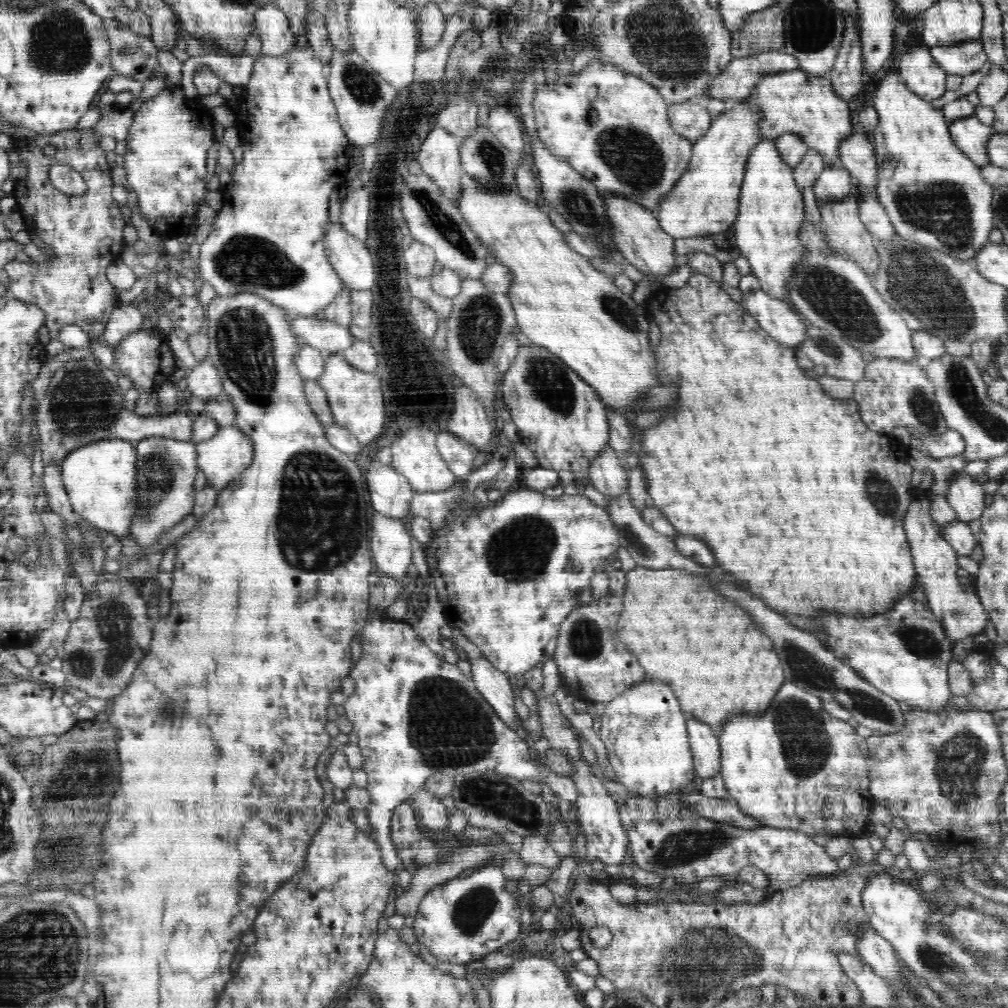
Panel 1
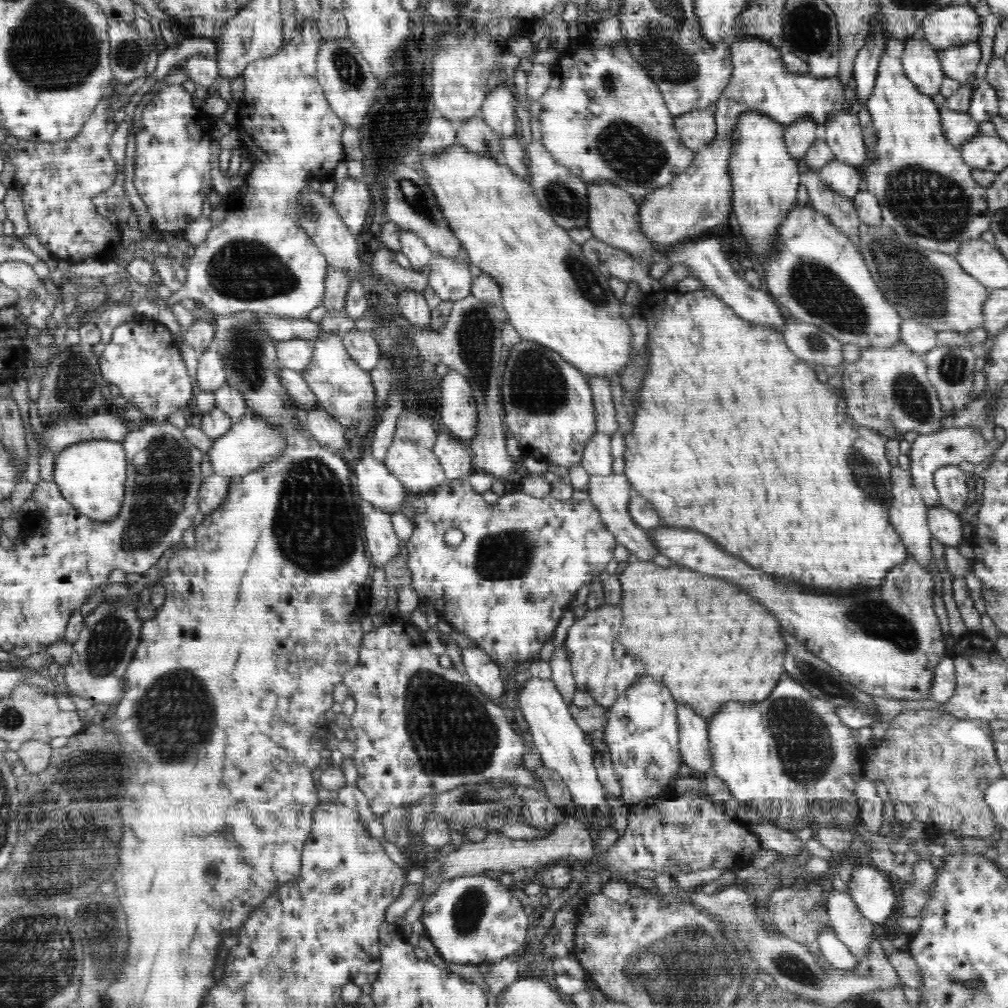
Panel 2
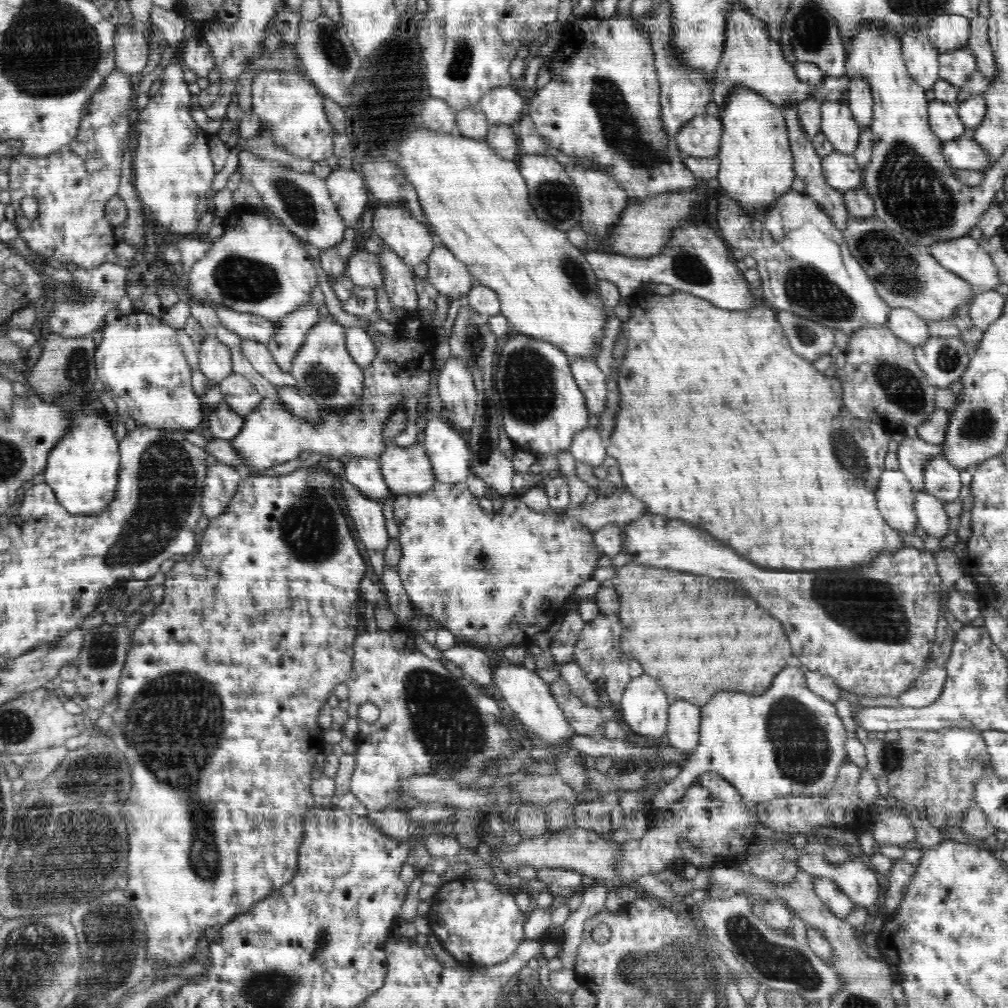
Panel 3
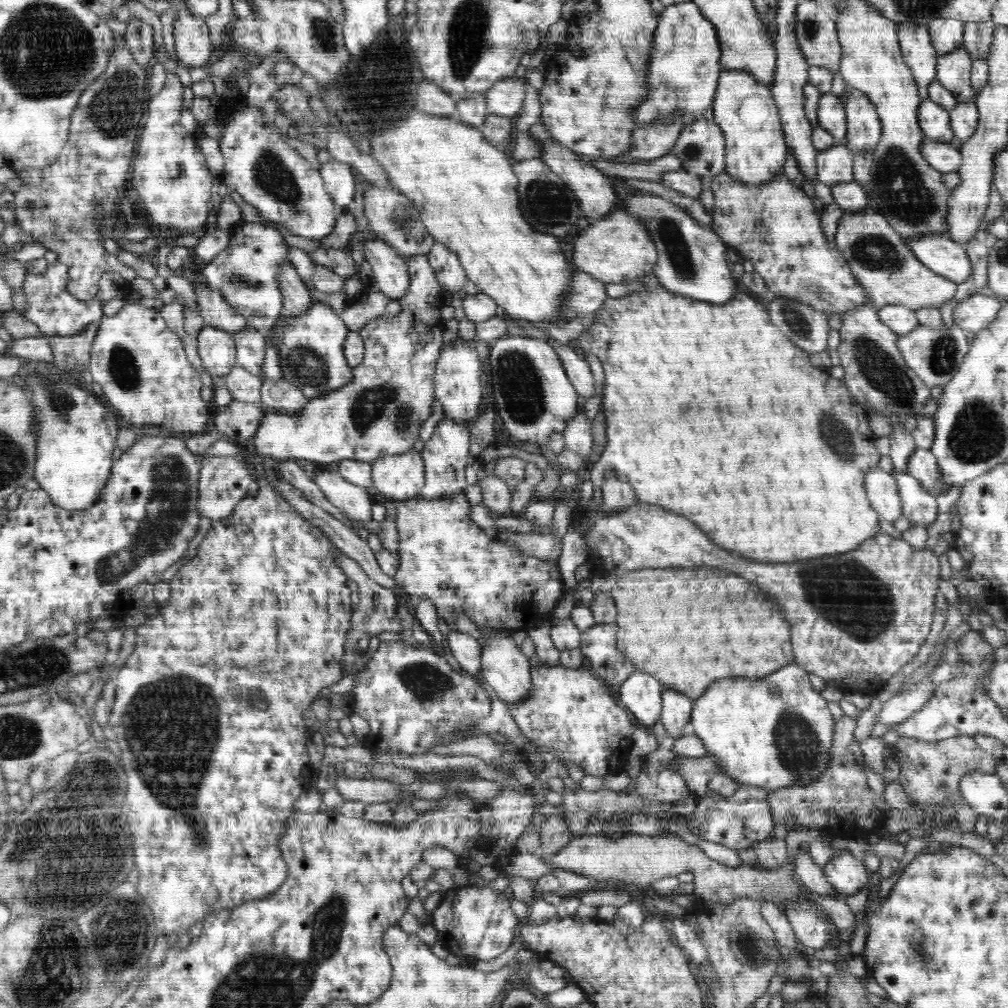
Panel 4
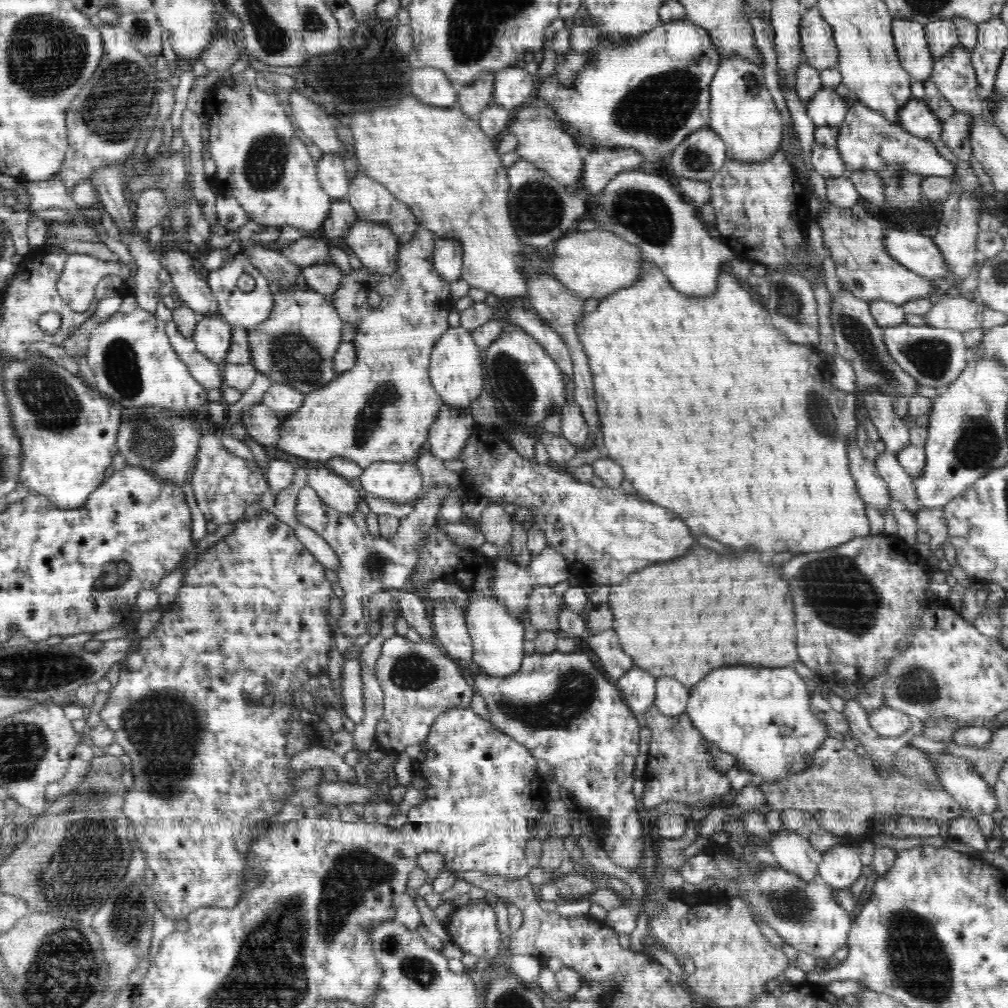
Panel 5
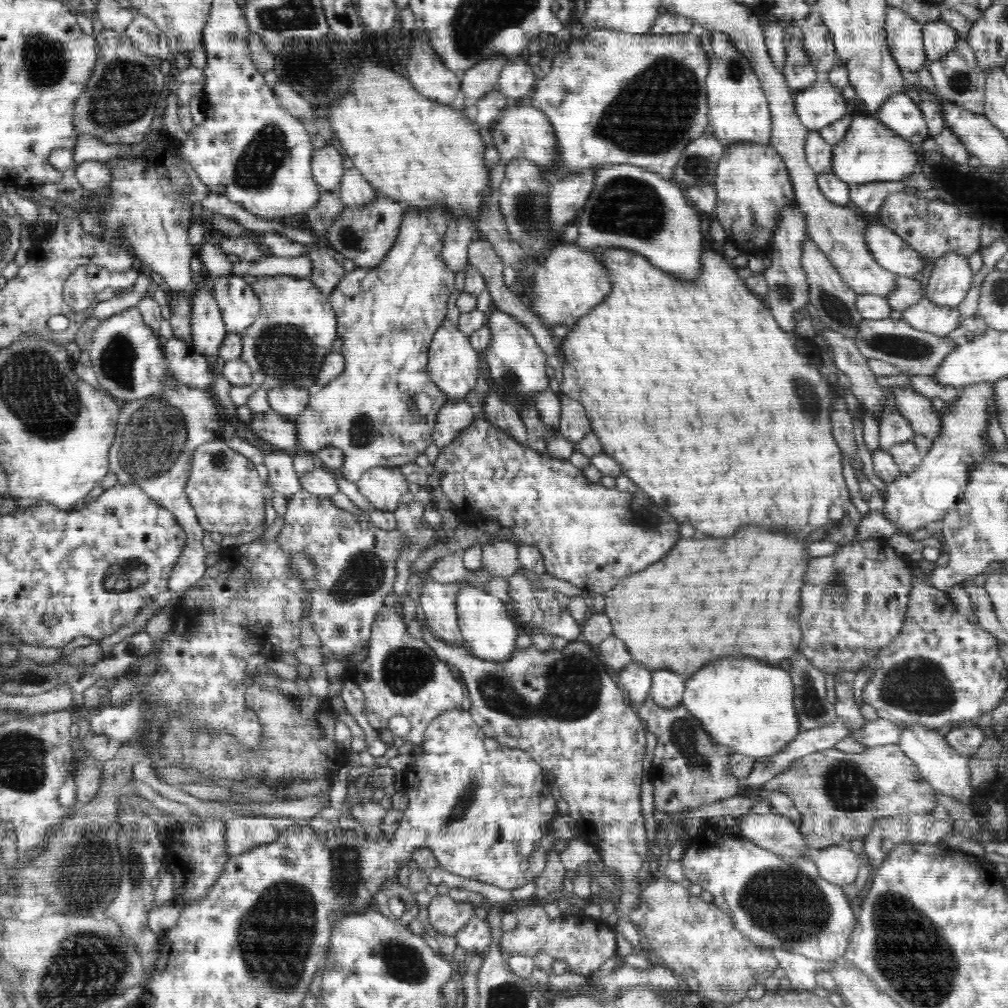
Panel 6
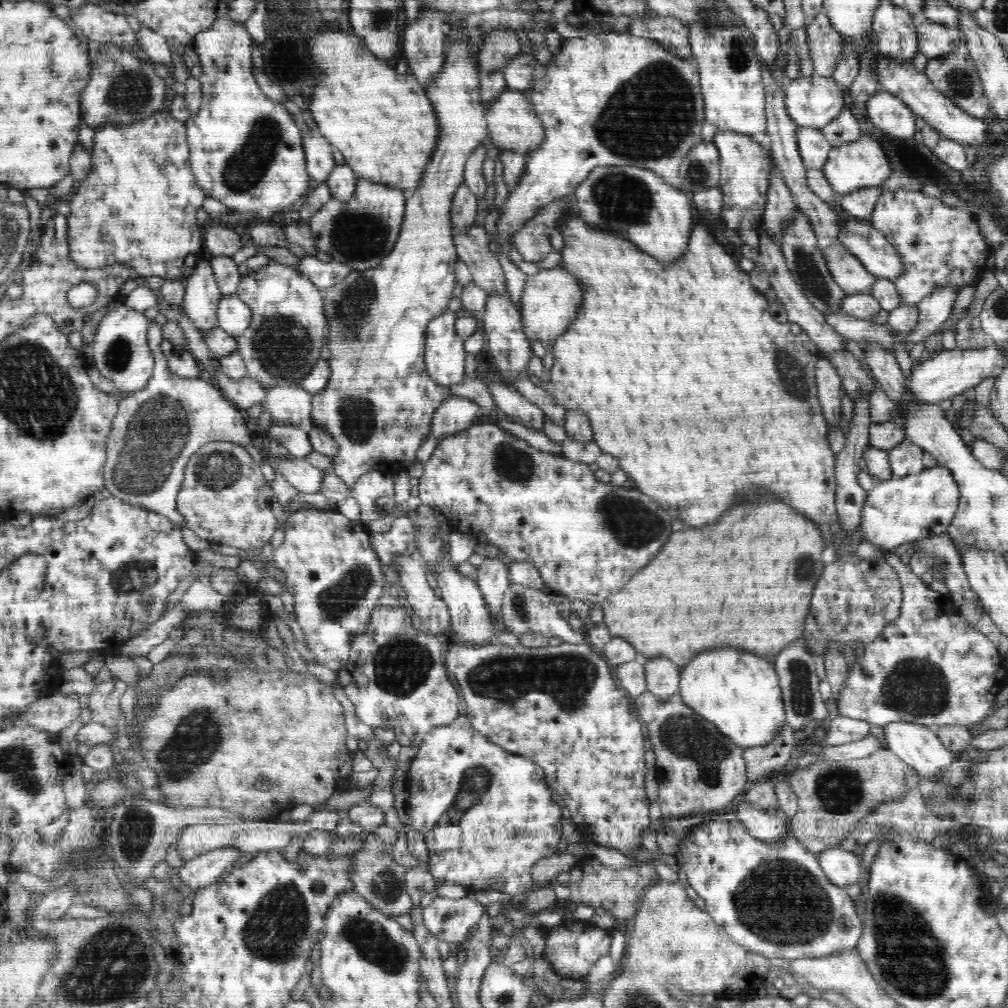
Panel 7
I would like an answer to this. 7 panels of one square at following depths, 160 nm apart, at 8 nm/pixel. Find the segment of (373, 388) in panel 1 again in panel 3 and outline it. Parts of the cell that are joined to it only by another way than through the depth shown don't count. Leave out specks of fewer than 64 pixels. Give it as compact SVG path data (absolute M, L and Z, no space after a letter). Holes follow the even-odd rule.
M321 318L308 331L304 344L292 359L290 374L297 388L309 394L322 410L345 411L360 404L364 388L363 367L349 355L345 343L345 328L332 318Z

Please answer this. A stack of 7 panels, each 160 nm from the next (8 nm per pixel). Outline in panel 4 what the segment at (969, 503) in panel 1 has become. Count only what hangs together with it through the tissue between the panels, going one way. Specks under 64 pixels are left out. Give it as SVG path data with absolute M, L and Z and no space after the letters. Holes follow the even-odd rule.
M917 448L908 459L907 473L922 483L922 486L935 496L948 491L947 484L941 478L936 457L931 453L931 449Z

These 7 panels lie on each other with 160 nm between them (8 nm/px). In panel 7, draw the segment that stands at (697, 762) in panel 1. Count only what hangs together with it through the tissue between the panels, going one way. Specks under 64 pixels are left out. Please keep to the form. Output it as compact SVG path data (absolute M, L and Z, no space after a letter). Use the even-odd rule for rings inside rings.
M666 658L647 660L644 666L647 690L659 699L679 694L681 668Z

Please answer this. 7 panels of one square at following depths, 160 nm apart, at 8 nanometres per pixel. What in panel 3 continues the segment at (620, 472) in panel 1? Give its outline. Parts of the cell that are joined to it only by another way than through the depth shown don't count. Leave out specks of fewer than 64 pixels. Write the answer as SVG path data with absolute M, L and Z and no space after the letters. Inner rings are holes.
M586 427L574 435L569 446L572 456L592 468L602 465L607 456L605 440L599 430L594 427Z

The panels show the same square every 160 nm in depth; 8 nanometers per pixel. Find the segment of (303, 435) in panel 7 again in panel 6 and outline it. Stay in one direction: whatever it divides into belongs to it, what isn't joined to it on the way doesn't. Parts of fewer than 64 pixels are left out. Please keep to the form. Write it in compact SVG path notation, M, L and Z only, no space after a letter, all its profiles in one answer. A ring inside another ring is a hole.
M270 408L260 414L255 413L250 423L252 434L258 435L282 450L298 450L298 435L294 419L285 418Z

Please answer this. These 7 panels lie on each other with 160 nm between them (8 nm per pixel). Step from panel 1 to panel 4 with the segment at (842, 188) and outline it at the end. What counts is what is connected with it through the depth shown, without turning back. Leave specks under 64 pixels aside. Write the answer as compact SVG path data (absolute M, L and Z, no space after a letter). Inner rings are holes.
M845 144L819 151L816 157L818 181L826 186L854 182L854 153Z

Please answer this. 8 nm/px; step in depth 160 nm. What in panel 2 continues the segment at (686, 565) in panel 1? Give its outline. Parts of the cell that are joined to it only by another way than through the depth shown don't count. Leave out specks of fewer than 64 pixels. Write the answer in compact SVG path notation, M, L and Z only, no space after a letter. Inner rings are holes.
M613 473L612 475L591 475L589 478L589 485L587 488L589 493L589 499L591 503L596 507L602 523L606 526L606 529L612 533L612 536L616 536L618 544L626 547L630 554L634 555L634 559L637 561L661 561L660 553L656 549L656 545L652 543L648 530L640 528L636 523L632 521L629 512L629 500L634 491L631 488L631 484L627 479L627 476L622 474Z

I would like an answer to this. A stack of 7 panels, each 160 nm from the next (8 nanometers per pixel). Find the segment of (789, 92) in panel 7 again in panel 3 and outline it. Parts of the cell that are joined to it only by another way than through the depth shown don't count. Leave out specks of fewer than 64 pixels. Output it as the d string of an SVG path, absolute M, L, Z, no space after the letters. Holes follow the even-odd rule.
M821 102L821 131L836 152L852 155L856 150L861 128L857 126L848 104Z

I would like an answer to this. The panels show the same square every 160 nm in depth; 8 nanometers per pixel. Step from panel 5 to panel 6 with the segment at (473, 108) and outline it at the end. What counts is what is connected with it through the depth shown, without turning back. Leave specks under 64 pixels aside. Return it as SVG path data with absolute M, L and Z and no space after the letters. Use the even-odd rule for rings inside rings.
M501 56L488 57L482 60L474 68L466 71L464 80L461 82L461 90L464 92L464 105L466 108L474 106L484 93L497 88L501 71L506 64L505 58Z

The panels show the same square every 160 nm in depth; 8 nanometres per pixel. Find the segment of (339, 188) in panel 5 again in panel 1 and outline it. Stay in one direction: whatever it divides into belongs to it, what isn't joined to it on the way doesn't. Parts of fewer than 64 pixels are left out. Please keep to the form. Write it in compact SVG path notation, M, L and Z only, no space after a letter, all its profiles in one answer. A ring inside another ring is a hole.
M365 188L348 192L341 202L340 224L344 229L364 241L369 231L369 215L369 193Z

